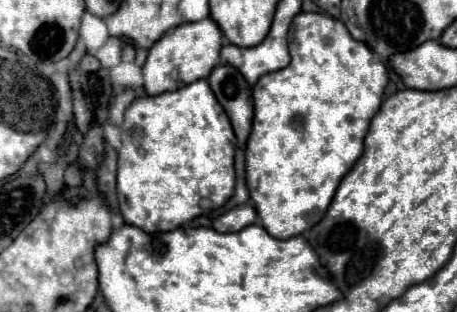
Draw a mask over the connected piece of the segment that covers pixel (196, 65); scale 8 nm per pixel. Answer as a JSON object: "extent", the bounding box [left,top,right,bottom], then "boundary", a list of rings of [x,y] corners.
{"extent":[143,17,223,95],"boundary":[[[211,17],[195,21],[195,23],[183,23],[171,31],[167,31],[149,49],[147,61],[143,65],[143,87],[145,87],[145,91],[149,95],[159,95],[165,91],[185,87],[197,79],[207,79],[209,73],[213,71],[213,65],[217,65],[221,61],[219,59],[221,37],[223,37],[221,29]]]}

